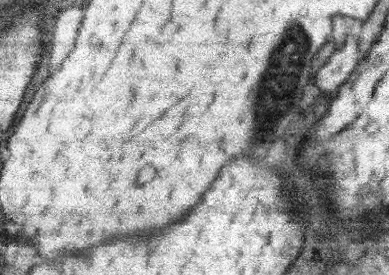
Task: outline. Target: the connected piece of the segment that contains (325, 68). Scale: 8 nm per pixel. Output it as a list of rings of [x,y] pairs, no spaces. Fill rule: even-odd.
[[[357,32],[349,33],[342,49],[334,49],[331,56],[318,69],[315,75],[315,85],[320,91],[326,94],[332,93],[347,81],[362,58],[358,42]]]

